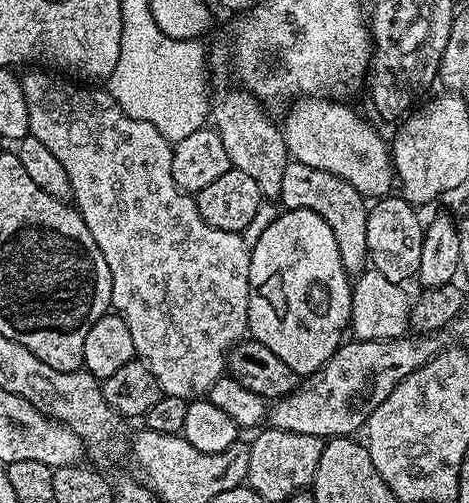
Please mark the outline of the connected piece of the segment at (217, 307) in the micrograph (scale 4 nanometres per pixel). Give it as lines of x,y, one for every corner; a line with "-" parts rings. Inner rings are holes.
45,69
26,71
29,72
26,75
22,74
20,80
25,100
29,106
29,134
39,137
39,141
43,141
43,145
47,145
47,149
51,149
51,153
55,153
55,157
59,157
59,161
63,165
63,173
67,173
72,202
75,204
77,212
83,217
87,229
91,229
91,237
95,237
95,245
99,245
99,253
103,253
103,261
107,261
107,269
111,269
111,293
113,294
111,307
116,314
123,317
123,321
127,321
127,329
131,329
131,341
136,358
147,365
147,369
155,377
157,384
161,386
162,395
183,397
186,401
204,396
211,385
226,374
229,352
233,350
236,343
246,338
249,330
247,301
249,300
249,253
251,247
244,243
241,233
215,229
211,225
207,225
207,221
201,219
196,198
190,192
180,191
171,177
173,144
166,141
163,133
159,133
153,125
147,125
147,121
135,121
135,117
123,113
120,105
109,95
108,90
92,91
89,88
92,86
78,85
73,81
57,83
58,76

